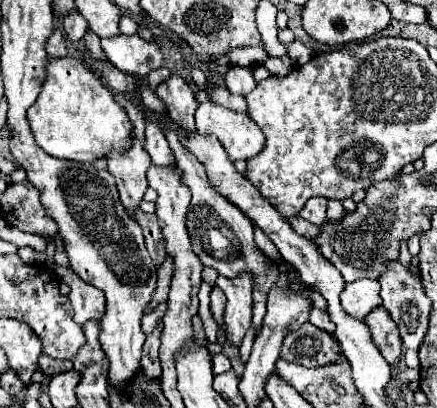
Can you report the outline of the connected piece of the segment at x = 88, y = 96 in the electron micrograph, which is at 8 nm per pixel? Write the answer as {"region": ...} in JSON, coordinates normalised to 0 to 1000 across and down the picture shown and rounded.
{"region":[[[160,137],[110,152],[110,191],[87,245],[64,270],[64,299],[82,353],[105,377],[169,397],[247,387],[256,368],[293,368],[307,338],[307,309],[288,270],[261,245],[261,230],[220,181]]]}

